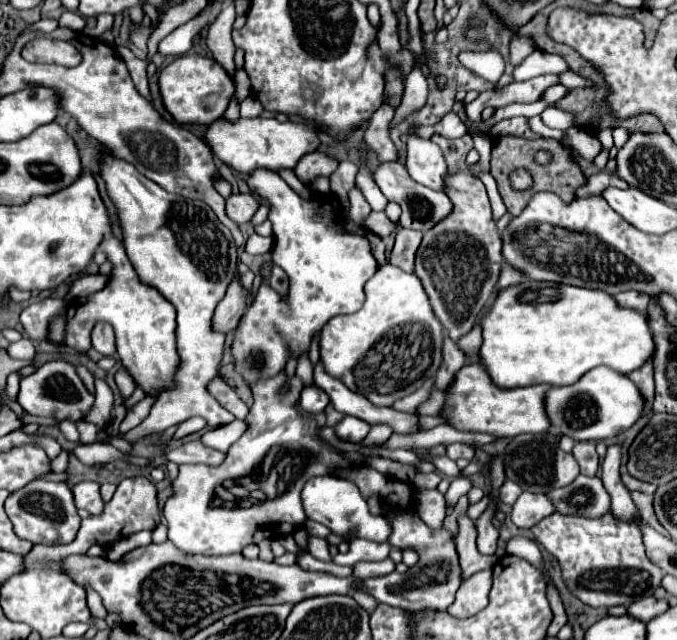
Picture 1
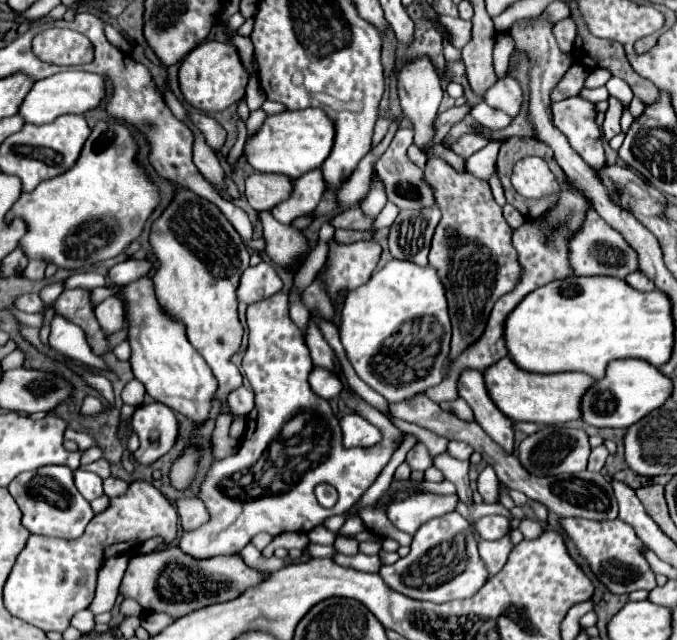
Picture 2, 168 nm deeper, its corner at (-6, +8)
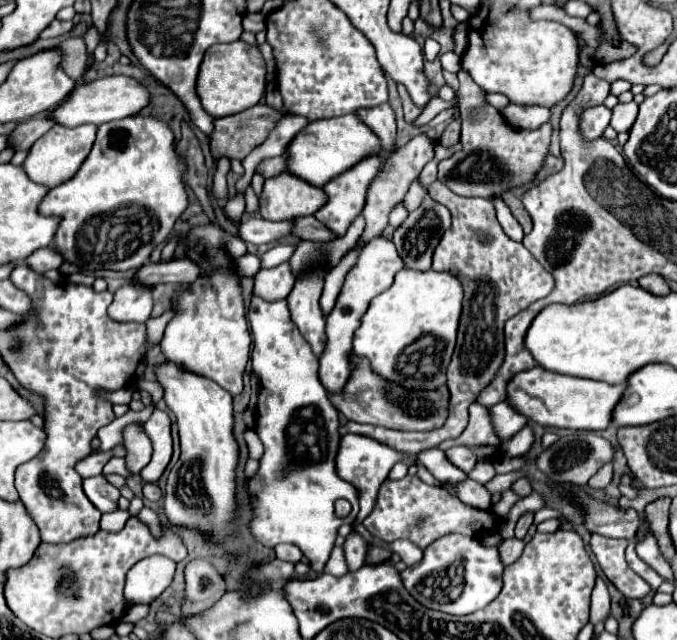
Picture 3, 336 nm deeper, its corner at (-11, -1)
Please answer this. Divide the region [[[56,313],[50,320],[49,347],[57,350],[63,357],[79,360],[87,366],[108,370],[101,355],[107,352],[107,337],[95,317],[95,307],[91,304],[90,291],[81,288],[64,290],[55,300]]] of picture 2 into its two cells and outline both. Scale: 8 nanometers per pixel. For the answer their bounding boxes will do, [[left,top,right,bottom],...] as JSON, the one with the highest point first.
[[53,288,107,356],[49,313,108,370]]

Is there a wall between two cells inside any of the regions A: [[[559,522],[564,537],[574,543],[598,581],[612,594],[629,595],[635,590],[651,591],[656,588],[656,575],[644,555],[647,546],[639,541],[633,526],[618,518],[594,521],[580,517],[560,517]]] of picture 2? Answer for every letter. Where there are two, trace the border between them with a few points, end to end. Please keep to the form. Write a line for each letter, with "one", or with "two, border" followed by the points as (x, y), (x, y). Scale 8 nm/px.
A: one

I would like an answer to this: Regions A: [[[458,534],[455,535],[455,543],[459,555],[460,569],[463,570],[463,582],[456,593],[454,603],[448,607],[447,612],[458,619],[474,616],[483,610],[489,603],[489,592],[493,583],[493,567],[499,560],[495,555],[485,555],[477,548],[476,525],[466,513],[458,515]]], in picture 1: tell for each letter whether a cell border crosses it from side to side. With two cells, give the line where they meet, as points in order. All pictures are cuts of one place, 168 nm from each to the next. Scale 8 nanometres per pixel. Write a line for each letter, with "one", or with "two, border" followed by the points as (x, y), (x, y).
A: two, border (492, 569), (489, 567), (480, 569), (463, 579)

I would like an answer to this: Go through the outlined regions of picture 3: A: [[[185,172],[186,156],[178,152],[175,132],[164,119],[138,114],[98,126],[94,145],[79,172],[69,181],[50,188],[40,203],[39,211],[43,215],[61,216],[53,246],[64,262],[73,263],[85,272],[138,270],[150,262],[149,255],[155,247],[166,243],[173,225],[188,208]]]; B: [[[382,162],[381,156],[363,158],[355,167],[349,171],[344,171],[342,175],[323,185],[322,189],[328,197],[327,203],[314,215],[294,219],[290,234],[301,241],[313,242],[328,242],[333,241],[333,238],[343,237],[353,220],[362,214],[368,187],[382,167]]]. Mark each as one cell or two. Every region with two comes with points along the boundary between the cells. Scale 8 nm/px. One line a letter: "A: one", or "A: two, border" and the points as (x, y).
A: one
B: two, border (314, 215), (325, 226), (333, 237)

